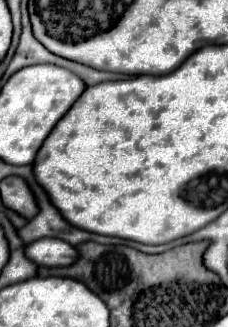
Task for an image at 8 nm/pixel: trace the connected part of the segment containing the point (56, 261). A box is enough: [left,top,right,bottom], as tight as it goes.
[26,239,78,267]

